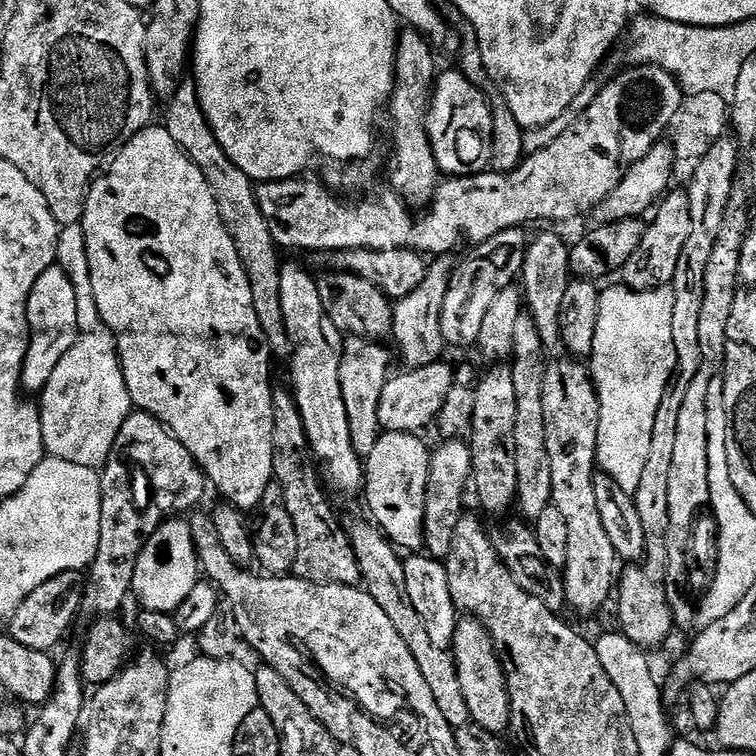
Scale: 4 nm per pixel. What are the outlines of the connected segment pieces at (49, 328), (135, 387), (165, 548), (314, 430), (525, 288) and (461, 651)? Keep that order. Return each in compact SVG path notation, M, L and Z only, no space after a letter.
M53 266L34 282L34 290L28 303L28 332L30 346L28 358L24 363L24 388L27 393L39 394L50 382L54 370L58 370L58 362L74 346L78 330L78 298L74 292L74 282L70 280L66 270Z
M149 126L141 130L134 138L130 138L130 142L120 152L117 152L114 159L107 165L106 173L108 177L104 181L93 183L88 190L86 198L86 210L84 211L83 225L86 234L86 254L90 258L90 282L94 282L94 302L98 302L98 314L106 322L106 326L111 330L116 338L116 349L120 351L120 361L124 367L124 377L126 378L126 386L128 393L132 399L133 405L141 412L148 412L154 418L158 418L174 435L182 442L182 446L186 446L186 450L190 450L190 454L198 462L198 466L204 471L208 478L209 485L213 489L224 495L223 499L244 514L250 513L251 508L256 508L264 500L264 495L268 492L268 487L273 487L274 477L272 467L274 466L274 402L272 401L272 389L274 381L272 381L272 360L274 361L274 353L272 347L268 345L266 334L262 330L262 326L258 322L258 314L254 310L254 294L250 290L250 278L246 278L246 270L242 266L242 258L240 252L234 246L234 238L230 234L228 227L224 225L222 214L218 210L218 202L214 198L211 186L206 182L206 178L202 174L202 170L198 170L198 166L185 154L178 146L178 142L174 142L174 138L170 138L170 134L163 126Z
M173 518L165 520L158 530L146 542L138 558L138 570L134 570L132 592L140 599L140 608L150 612L175 613L190 590L202 578L200 560L196 556L196 546L192 537L192 526L187 519Z
M285 263L280 270L282 278L283 317L286 318L286 330L290 334L292 343L292 381L296 405L302 414L302 422L306 426L308 441L312 447L312 454L322 465L322 472L342 490L352 496L364 487L364 465L362 457L354 450L354 442L350 438L350 422L346 418L346 402L342 402L342 386L340 385L340 363L344 340L339 328L330 322L326 314L326 306L322 306L322 294L318 294L317 277L311 276L304 268L296 264Z
M544 232L533 239L528 245L528 253L524 259L522 273L522 295L526 301L527 311L530 313L534 326L538 326L538 334L542 338L545 349L559 349L560 315L562 314L562 298L566 298L570 269L568 266L569 245L564 245L560 236L552 232Z
M475 618L457 619L450 651L456 659L462 695L466 697L466 706L470 706L471 723L482 726L487 732L507 733L512 723L508 679L504 676L504 663L500 661L500 655L483 622Z

